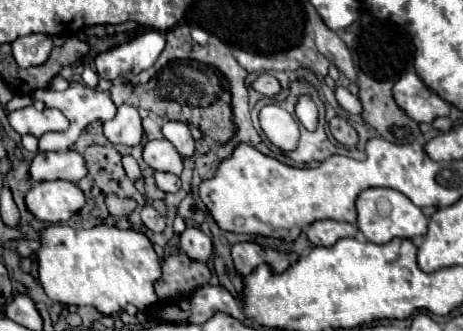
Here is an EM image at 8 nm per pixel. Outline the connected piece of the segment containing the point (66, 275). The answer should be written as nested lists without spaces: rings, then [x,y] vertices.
[[[49,225],[49,227],[45,227],[43,231],[39,231],[37,265],[39,265],[39,283],[41,283],[43,291],[47,293],[49,299],[53,299],[53,301],[57,301],[57,303],[63,303],[63,305],[91,305],[91,307],[95,307],[95,309],[97,309],[99,313],[103,313],[103,315],[113,315],[113,313],[125,309],[127,303],[133,303],[139,311],[143,311],[143,309],[147,309],[149,305],[155,305],[155,303],[159,301],[157,295],[155,295],[155,291],[153,291],[153,283],[161,277],[161,263],[159,263],[155,251],[153,251],[151,241],[149,241],[143,233],[139,233],[139,231],[117,229],[117,227],[111,227],[111,225],[97,225],[97,227],[93,227],[93,229],[73,229],[73,227],[69,227],[69,225]]]

